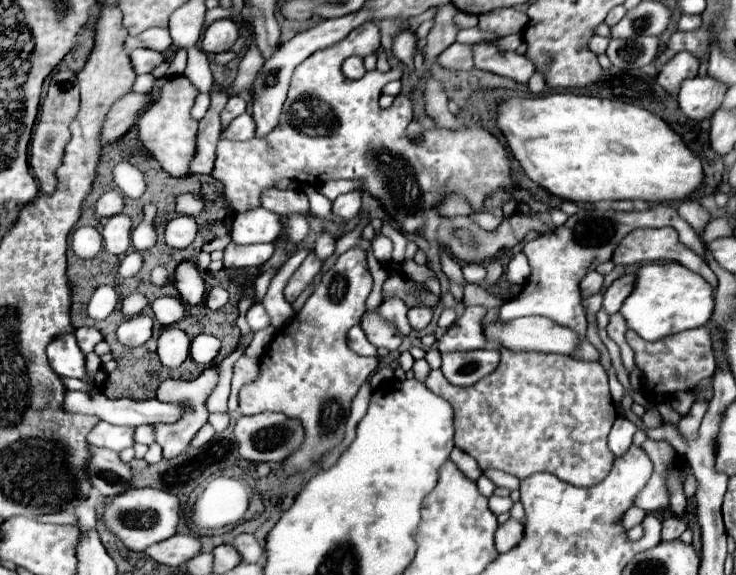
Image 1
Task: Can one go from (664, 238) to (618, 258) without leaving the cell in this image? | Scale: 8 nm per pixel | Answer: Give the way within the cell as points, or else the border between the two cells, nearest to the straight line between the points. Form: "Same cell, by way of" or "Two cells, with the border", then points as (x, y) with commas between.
Same cell, by way of (636, 246)

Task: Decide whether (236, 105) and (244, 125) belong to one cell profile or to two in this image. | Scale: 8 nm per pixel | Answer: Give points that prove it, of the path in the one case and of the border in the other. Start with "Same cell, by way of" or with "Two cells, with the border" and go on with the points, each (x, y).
Two cells, with the border (222, 128), (227, 128), (227, 125), (230, 125), (230, 122), (232, 120), (235, 120), (235, 117), (238, 117), (239, 115), (242, 115), (245, 112)

